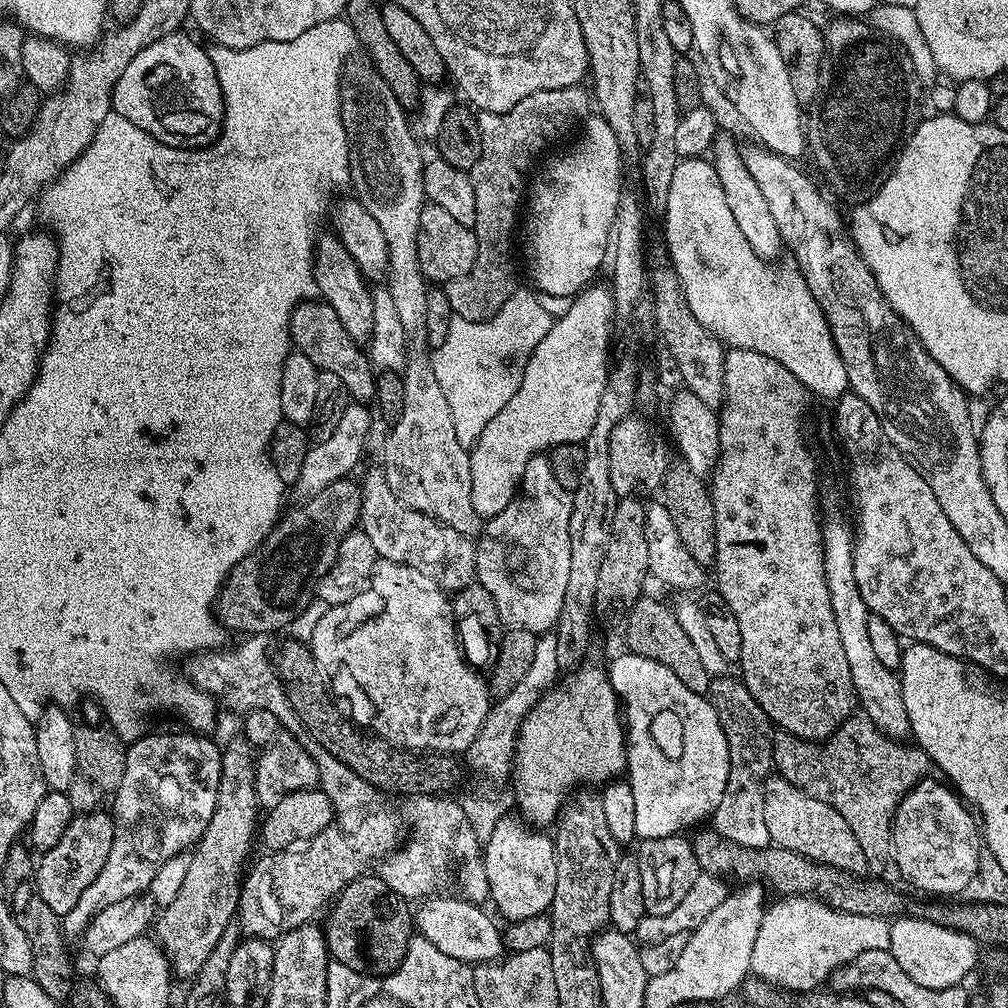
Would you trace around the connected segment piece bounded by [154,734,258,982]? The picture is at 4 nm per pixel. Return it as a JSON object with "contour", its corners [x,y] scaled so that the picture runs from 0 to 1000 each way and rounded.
{"contour":[[[234,728],[226,739],[221,739],[218,751],[220,768],[212,812],[208,812],[202,830],[193,838],[187,852],[185,871],[181,874],[173,895],[162,898],[161,904],[153,913],[154,932],[165,941],[172,965],[178,971],[180,968],[183,974],[189,973],[200,961],[204,950],[219,939],[218,932],[221,931],[226,916],[235,912],[240,870],[247,856],[250,828],[253,825],[255,828],[256,825],[254,750],[251,739],[241,729]]]}

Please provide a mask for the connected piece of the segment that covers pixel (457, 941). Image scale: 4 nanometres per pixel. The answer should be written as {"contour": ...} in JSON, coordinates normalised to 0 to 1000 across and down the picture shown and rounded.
{"contour":[[[436,889],[422,892],[416,898],[418,901],[412,902],[411,921],[416,928],[435,938],[438,946],[446,946],[446,950],[454,950],[465,958],[483,956],[485,952],[495,952],[501,947],[497,918],[492,918],[477,898],[459,891],[451,893],[448,889]]]}

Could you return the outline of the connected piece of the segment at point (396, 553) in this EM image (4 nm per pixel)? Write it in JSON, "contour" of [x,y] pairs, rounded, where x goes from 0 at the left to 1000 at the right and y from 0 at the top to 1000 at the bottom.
{"contour":[[[373,462],[370,468],[362,470],[356,492],[356,523],[363,534],[367,534],[377,556],[402,560],[415,565],[415,569],[427,573],[444,589],[451,589],[472,575],[471,539],[465,533],[456,531],[454,526],[434,520],[423,510],[398,500],[383,478],[380,463]]]}

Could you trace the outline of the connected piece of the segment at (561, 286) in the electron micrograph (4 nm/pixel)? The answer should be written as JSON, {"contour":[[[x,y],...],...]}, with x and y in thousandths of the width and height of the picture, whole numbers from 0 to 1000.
{"contour":[[[594,113],[587,114],[578,120],[579,128],[576,129],[575,136],[568,141],[567,148],[550,156],[536,172],[535,170],[531,172],[532,180],[530,175],[522,194],[524,250],[528,253],[528,278],[533,282],[531,285],[541,294],[570,295],[571,291],[579,289],[590,279],[587,277],[590,276],[595,261],[598,258],[600,261],[605,250],[607,223],[611,220],[611,209],[617,189],[615,184],[617,156],[613,137],[609,137],[605,121]]]}

